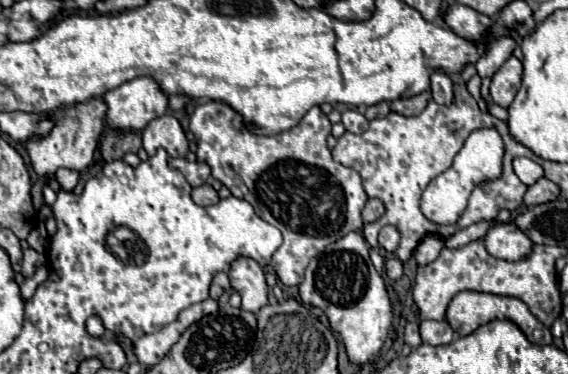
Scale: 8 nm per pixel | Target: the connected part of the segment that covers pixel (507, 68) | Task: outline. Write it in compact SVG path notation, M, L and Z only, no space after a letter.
M512 55L492 77L490 85L490 97L496 105L508 107L520 89L522 81L522 63Z

